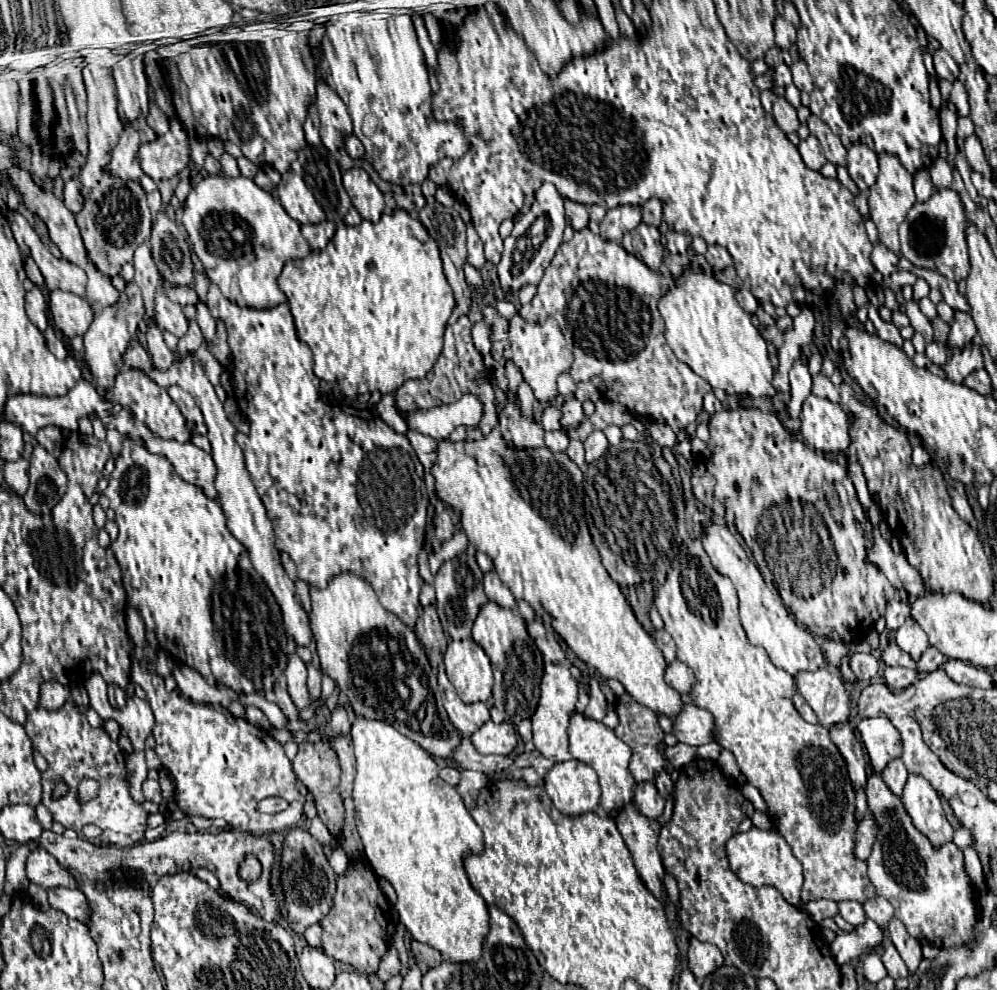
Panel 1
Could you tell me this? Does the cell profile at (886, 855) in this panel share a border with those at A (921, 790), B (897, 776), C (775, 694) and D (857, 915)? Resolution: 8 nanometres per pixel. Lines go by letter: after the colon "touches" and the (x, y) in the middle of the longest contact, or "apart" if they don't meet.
A: touches (920, 831)
B: touches (888, 787)
C: touches (870, 879)
D: apart

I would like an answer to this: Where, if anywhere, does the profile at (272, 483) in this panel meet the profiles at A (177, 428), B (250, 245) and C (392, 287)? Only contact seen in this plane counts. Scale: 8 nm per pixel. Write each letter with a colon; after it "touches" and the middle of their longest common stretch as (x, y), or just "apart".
A: apart
B: touches (243, 306)
C: touches (302, 340)

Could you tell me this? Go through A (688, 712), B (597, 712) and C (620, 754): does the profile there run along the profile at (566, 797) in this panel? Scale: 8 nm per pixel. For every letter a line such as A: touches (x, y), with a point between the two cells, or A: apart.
A: apart
B: apart
C: touches (596, 777)

